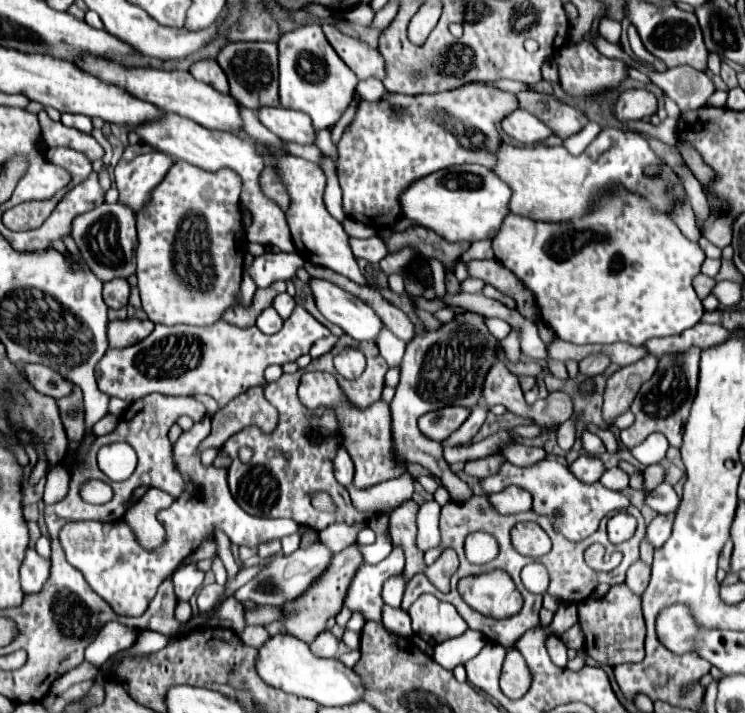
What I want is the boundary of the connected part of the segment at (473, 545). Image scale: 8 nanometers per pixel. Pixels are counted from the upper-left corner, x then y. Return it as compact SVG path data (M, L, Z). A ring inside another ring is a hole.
M474 532L468 534L466 538L466 558L472 564L486 564L490 560L494 560L498 554L498 546L494 536L486 534L486 532Z

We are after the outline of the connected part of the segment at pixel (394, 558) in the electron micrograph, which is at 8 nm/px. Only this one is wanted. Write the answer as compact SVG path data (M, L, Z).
M394 548L380 564L362 564L346 594L346 606L352 612L362 612L366 620L382 622L382 584L388 576L404 570L404 550Z

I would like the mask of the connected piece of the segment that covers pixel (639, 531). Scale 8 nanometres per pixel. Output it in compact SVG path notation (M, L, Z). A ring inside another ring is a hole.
M630 506L630 508L624 510L624 512L632 514L632 516L638 520L638 528L636 528L636 534L630 538L630 542L624 542L624 544L620 544L620 546L612 546L612 544L608 542L608 536L606 536L606 522L608 522L608 518L614 516L614 514L608 514L608 516L600 522L600 528L598 528L592 536L588 536L584 542L564 542L564 538L560 538L560 534L556 534L556 532L552 530L552 526L548 526L548 522L544 522L544 518L538 518L538 520L540 520L540 528L542 528L542 530L550 536L550 540L552 540L552 550L550 550L550 554L538 558L538 562L542 562L542 564L548 568L548 574L550 574L550 578L552 578L552 580L550 580L550 588L548 588L548 594L552 594L552 596L556 596L556 598L560 598L560 600L564 600L564 602L580 602L580 600L586 600L586 598L594 592L594 588L596 588L600 582L606 582L606 584L610 584L610 586L624 582L628 566L638 560L638 544L640 544L640 540L642 540L644 534L646 534L646 522L644 522L640 510L638 510L636 506ZM594 542L602 542L606 548L618 548L618 552L624 554L622 564L620 564L616 570L608 572L608 574L596 572L596 570L588 568L588 564L584 562L584 550L586 550L590 544L594 544Z

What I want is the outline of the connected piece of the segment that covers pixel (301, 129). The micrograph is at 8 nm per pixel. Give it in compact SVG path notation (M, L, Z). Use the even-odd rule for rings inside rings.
M282 106L258 108L258 120L280 140L298 142L298 144L312 144L314 142L314 128L310 118L304 112L288 110Z

